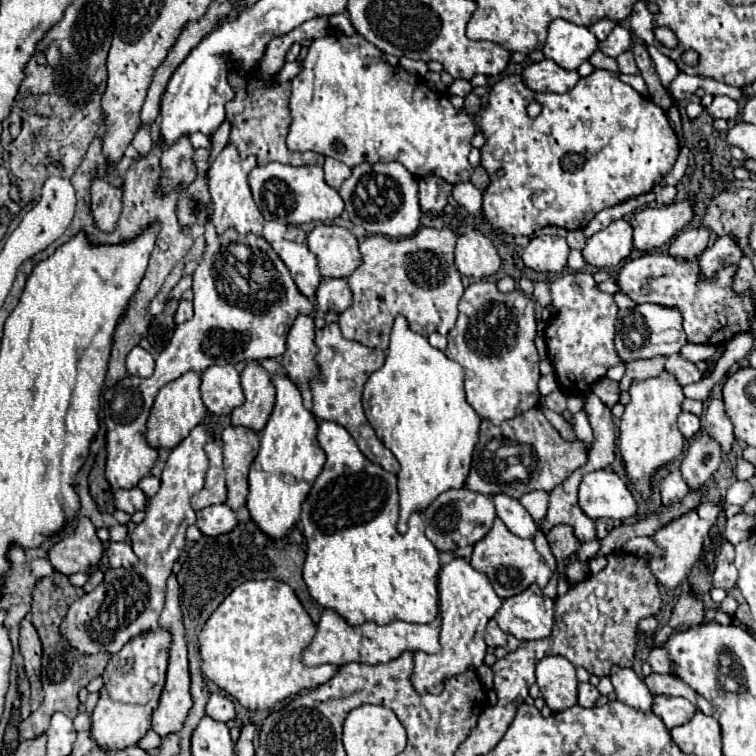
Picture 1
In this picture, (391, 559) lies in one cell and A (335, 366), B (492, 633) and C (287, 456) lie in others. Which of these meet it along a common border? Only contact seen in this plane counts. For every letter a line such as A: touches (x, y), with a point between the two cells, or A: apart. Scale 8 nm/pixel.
A: touches (358, 446)
B: apart
C: touches (317, 475)

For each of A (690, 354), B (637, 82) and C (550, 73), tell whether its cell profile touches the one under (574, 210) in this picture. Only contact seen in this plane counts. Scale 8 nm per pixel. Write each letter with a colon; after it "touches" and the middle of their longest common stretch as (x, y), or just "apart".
A: apart
B: touches (630, 86)
C: touches (546, 91)

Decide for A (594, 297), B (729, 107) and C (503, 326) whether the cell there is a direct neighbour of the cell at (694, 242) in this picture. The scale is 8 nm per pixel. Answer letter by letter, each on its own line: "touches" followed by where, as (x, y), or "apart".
A: apart
B: apart
C: apart

